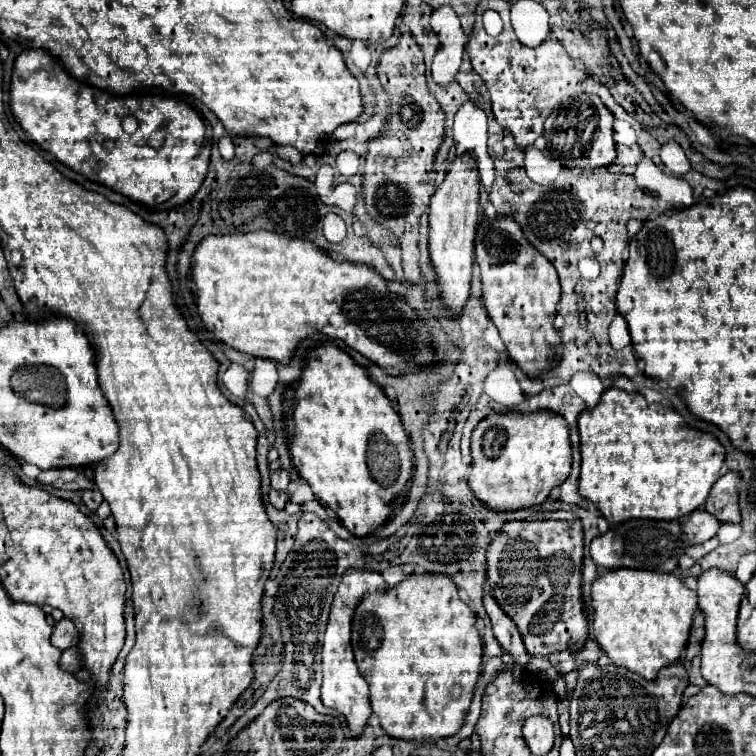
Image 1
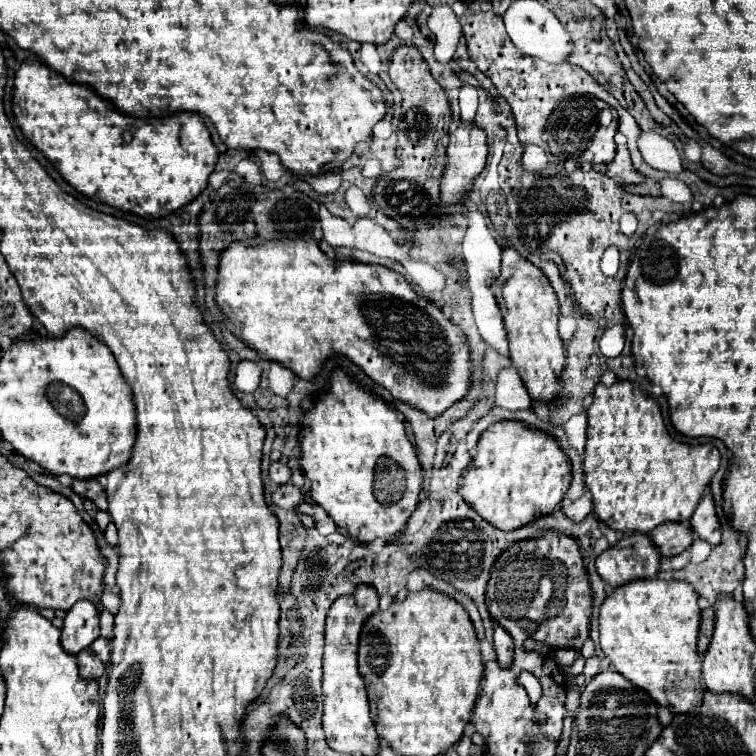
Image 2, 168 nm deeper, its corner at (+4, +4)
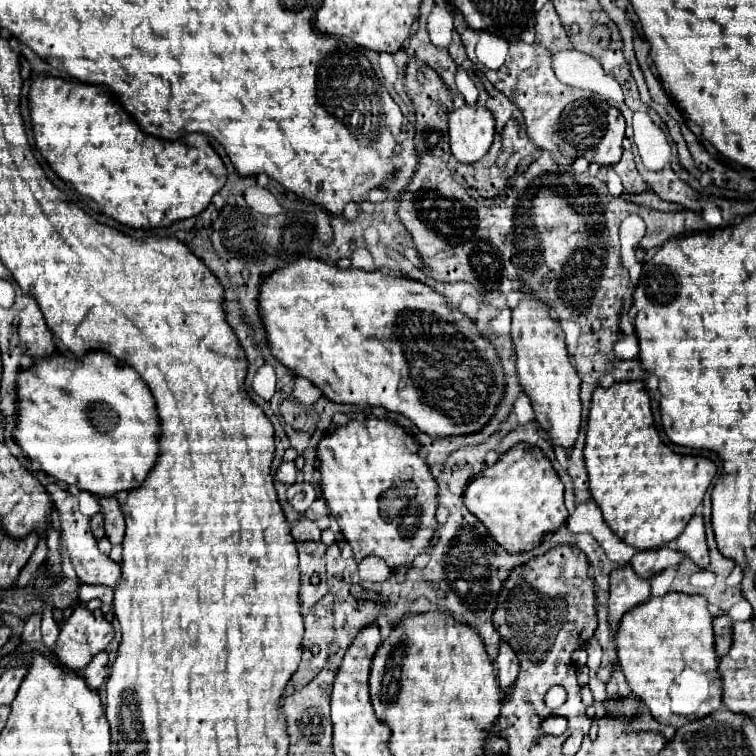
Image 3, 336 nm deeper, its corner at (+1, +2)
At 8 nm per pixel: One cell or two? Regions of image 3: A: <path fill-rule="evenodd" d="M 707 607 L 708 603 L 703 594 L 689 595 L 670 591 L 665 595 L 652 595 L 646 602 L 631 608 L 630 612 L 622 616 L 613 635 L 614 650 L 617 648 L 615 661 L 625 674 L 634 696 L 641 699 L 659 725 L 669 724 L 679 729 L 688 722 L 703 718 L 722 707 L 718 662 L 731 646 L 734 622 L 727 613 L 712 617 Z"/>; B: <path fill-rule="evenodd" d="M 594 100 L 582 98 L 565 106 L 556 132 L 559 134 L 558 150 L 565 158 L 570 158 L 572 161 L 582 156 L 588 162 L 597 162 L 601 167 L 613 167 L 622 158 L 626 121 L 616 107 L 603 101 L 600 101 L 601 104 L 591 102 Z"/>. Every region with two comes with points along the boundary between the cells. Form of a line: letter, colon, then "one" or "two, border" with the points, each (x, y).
A: two, border (713, 617), (711, 627), (714, 651), (719, 658)
B: one

